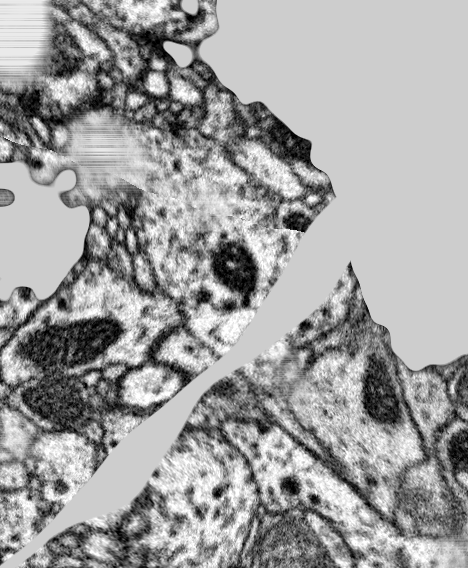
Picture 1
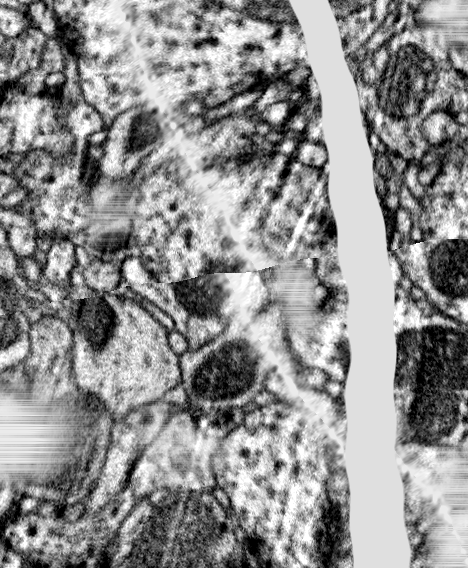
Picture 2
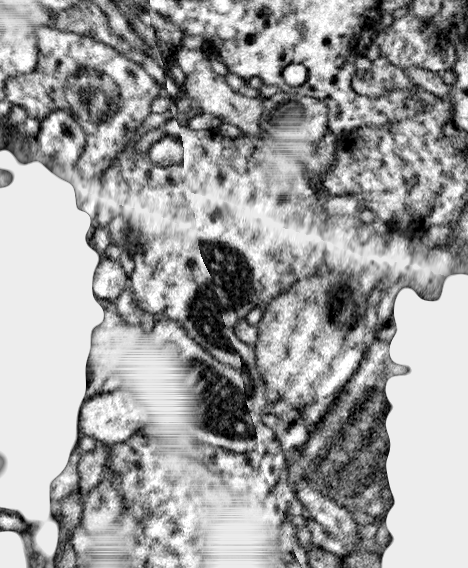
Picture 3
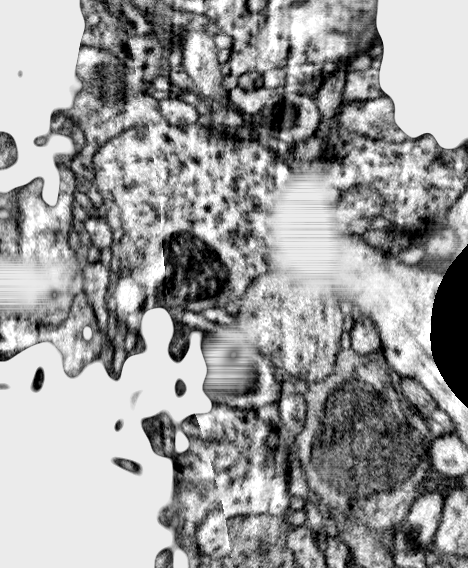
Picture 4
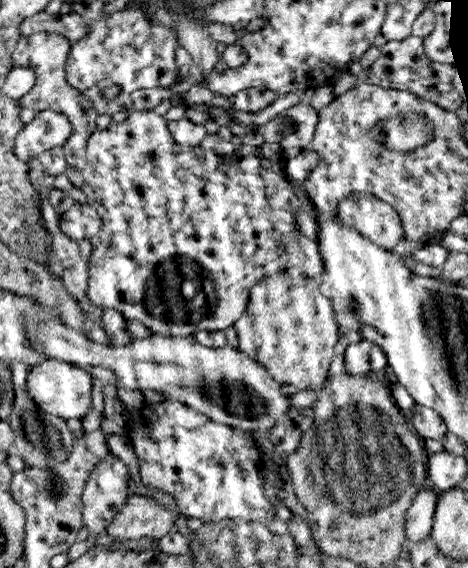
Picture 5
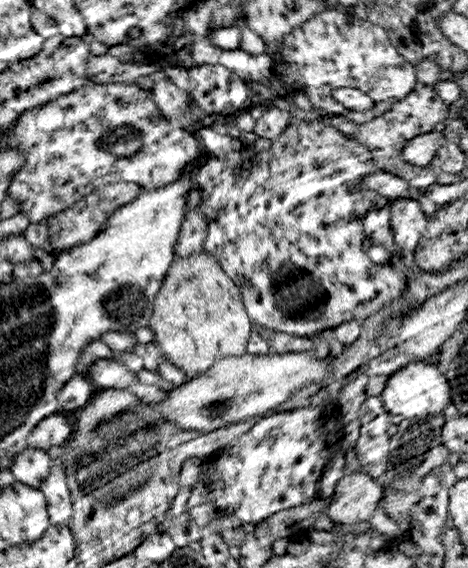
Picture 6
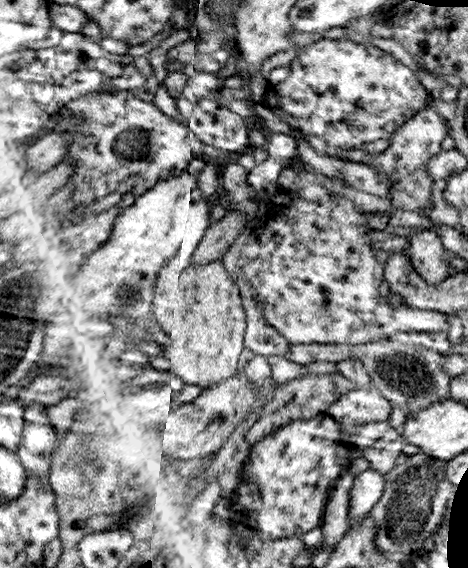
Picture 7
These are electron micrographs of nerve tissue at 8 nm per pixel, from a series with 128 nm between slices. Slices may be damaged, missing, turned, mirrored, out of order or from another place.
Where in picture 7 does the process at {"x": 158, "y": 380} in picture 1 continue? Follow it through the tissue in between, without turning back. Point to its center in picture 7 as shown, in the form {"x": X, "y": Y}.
{"x": 446, "y": 429}

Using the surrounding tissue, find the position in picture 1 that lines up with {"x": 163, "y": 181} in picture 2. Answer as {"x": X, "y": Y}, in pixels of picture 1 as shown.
{"x": 246, "y": 179}

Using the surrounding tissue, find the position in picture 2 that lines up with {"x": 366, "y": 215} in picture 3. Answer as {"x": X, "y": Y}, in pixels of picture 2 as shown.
{"x": 86, "y": 229}

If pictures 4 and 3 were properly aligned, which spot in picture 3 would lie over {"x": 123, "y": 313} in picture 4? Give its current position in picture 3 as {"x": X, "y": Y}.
{"x": 140, "y": 316}

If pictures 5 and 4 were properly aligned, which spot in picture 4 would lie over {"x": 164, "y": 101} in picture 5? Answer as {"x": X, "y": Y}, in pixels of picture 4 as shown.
{"x": 161, "y": 84}

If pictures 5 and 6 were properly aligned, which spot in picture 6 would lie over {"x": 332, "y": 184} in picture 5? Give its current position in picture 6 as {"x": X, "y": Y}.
{"x": 141, "y": 173}

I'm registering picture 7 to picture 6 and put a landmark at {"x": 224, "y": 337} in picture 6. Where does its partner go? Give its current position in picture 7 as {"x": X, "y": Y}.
{"x": 219, "y": 356}

